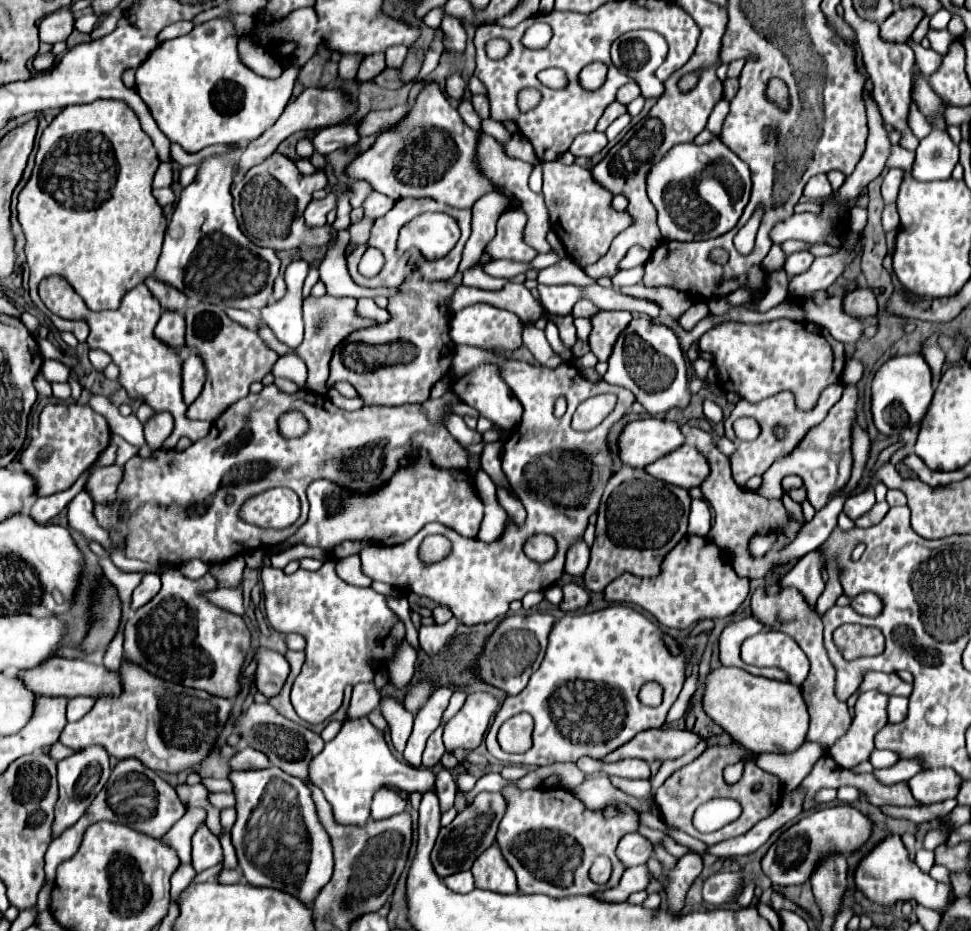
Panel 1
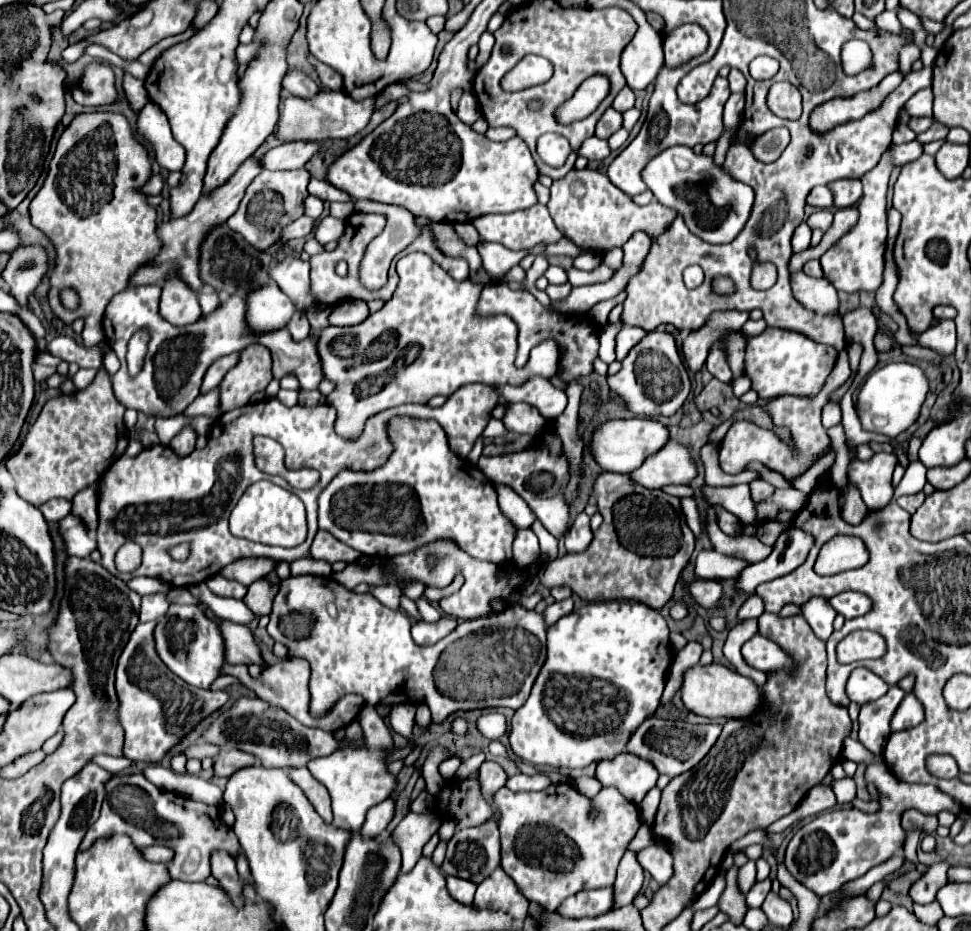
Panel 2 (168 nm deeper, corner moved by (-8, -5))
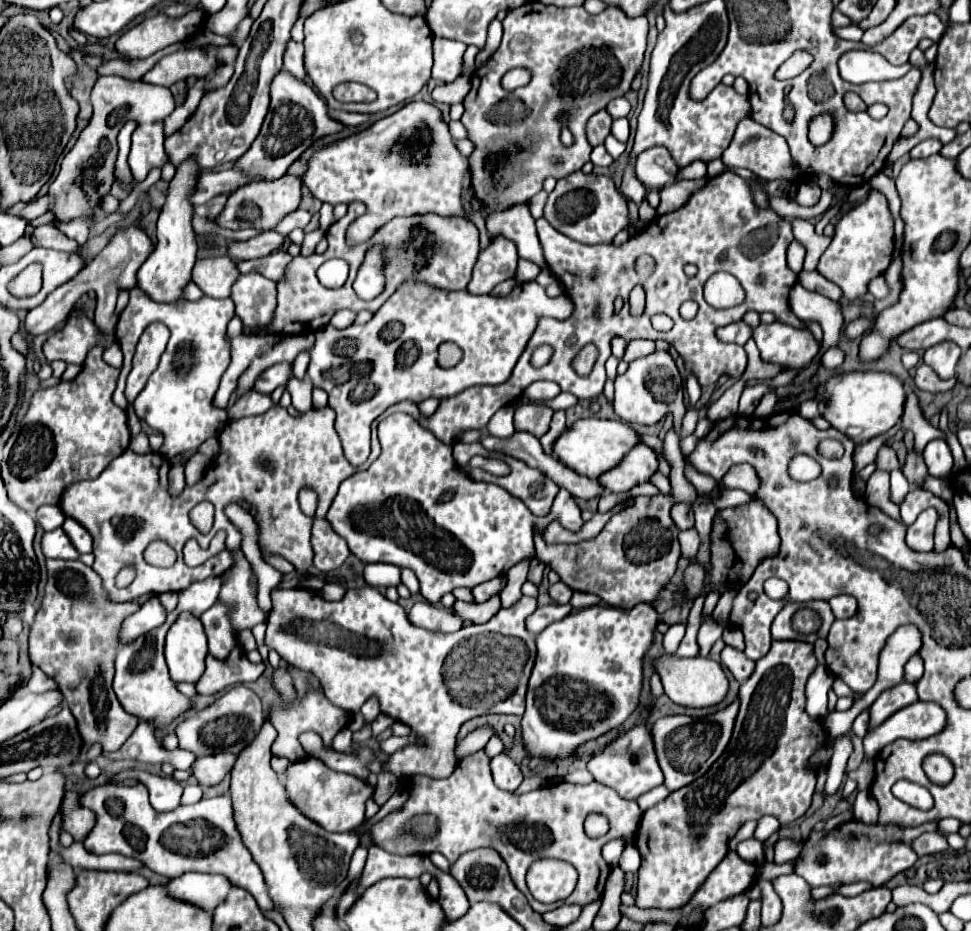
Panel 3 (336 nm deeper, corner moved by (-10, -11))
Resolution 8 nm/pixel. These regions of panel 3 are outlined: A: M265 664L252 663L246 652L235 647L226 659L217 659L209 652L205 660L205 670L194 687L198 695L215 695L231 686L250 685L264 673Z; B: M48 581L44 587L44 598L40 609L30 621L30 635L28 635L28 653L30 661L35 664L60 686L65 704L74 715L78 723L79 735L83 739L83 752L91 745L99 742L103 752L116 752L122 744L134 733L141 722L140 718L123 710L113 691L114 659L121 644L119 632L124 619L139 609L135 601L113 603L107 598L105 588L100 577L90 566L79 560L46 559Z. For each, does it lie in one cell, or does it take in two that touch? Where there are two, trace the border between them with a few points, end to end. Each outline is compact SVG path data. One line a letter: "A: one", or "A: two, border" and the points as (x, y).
A: one
B: one

